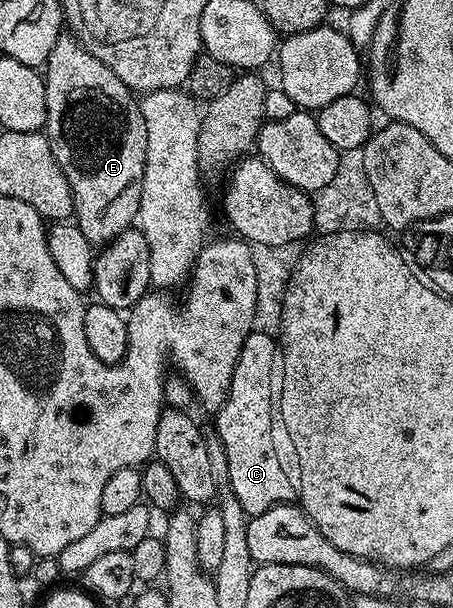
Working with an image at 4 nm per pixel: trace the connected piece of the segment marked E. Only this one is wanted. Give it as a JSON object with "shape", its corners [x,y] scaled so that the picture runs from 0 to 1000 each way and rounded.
{"shape":[[[150,53],[126,63],[99,107],[97,130],[106,181],[97,215],[121,263],[148,289],[166,368],[208,406],[238,403],[291,373],[309,339],[325,243],[325,211],[309,169],[285,141],[272,138],[214,94],[201,92]]]}

